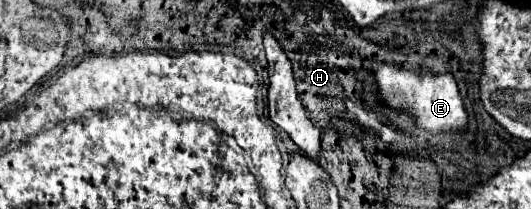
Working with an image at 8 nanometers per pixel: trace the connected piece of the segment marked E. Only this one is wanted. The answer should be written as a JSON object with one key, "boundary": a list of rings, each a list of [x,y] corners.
{"boundary":[[[377,64],[375,80],[379,86],[379,98],[391,108],[405,110],[417,118],[417,126],[437,132],[465,132],[467,112],[459,96],[459,88],[451,74],[421,74],[399,68],[395,64]]]}

